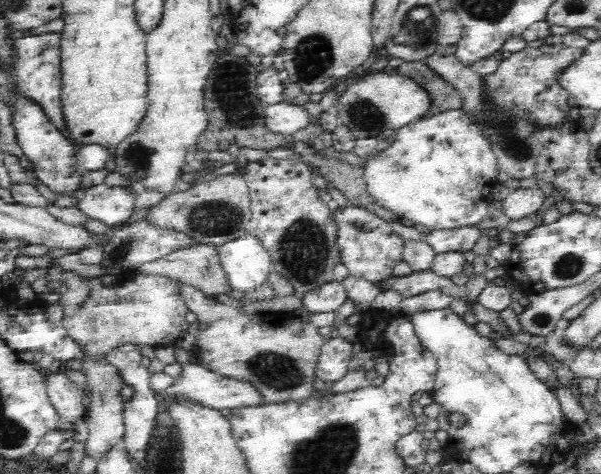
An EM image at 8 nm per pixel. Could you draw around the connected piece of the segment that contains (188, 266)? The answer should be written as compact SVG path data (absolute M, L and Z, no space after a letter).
M200 243L197 246L191 246L191 248L185 248L185 250L182 248L181 250L175 250L175 252L165 255L161 259L137 264L135 270L138 274L144 274L145 276L147 274L167 276L184 284L191 284L201 290L207 297L211 297L213 301L227 298L227 296L232 298L238 296L220 263L218 247L212 244Z

